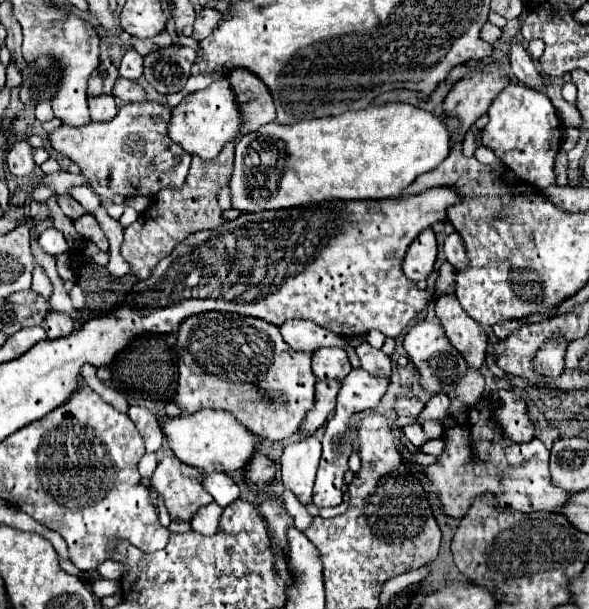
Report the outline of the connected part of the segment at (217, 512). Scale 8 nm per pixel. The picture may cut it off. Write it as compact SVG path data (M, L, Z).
M211 502L209 506L203 506L201 512L197 512L191 520L191 528L203 536L213 536L219 528L219 518L221 518L221 506Z

